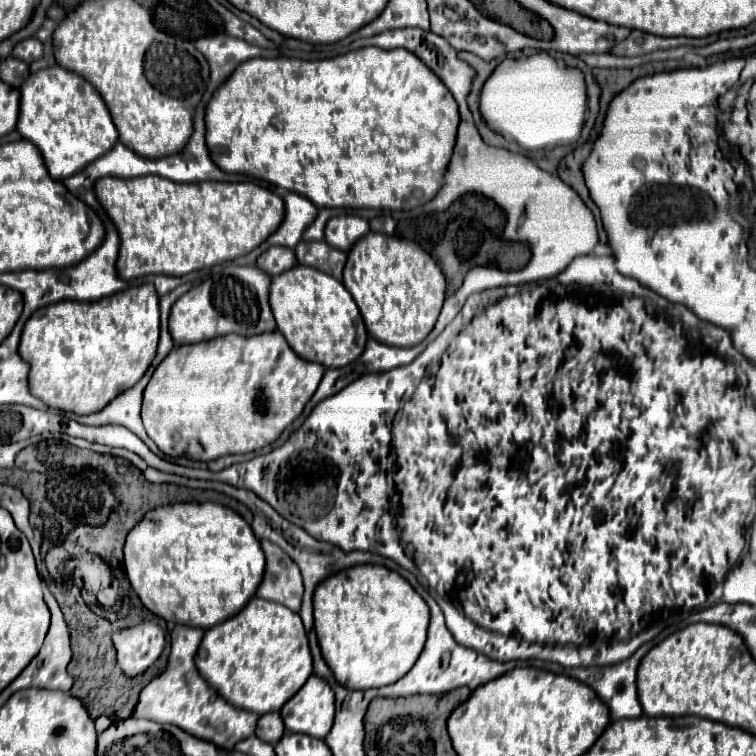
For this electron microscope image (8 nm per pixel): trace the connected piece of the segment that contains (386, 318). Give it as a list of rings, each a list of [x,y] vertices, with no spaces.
[[[367,233],[349,251],[343,285],[365,317],[367,333],[395,347],[419,345],[435,327],[445,301],[445,277],[435,259],[415,241]]]

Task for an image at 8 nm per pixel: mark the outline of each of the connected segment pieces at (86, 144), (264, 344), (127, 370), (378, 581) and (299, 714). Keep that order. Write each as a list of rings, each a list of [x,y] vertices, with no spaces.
[[[59,65],[47,67],[47,69],[41,69],[37,73],[31,73],[25,79],[25,83],[19,87],[19,91],[21,91],[21,107],[19,107],[17,131],[21,133],[23,139],[37,145],[37,149],[41,151],[41,155],[45,159],[49,175],[53,175],[55,179],[65,179],[65,177],[85,169],[85,165],[89,165],[97,157],[103,157],[117,143],[119,133],[117,133],[117,127],[111,119],[111,113],[109,113],[103,97],[81,75],[67,71]]]
[[[279,331],[253,337],[231,333],[197,345],[179,345],[155,369],[143,393],[143,425],[155,445],[171,457],[211,461],[231,453],[257,451],[273,443],[295,417],[301,415],[305,403],[315,393],[323,371],[323,365],[297,357]]]
[[[145,283],[145,285],[129,287],[129,289],[121,291],[121,293],[115,293],[111,297],[105,297],[105,299],[99,299],[99,301],[93,301],[93,303],[85,303],[85,301],[59,301],[59,303],[53,303],[53,305],[37,309],[31,315],[31,319],[25,323],[25,329],[23,329],[23,335],[21,335],[19,353],[31,365],[29,389],[31,389],[31,393],[35,397],[39,397],[45,405],[61,409],[61,411],[71,411],[71,413],[77,413],[77,415],[91,415],[91,413],[97,413],[103,407],[107,407],[109,401],[113,401],[117,395],[121,395],[121,391],[131,389],[145,375],[145,371],[149,369],[149,365],[155,359],[157,345],[159,345],[159,295],[157,295],[153,283]]]
[[[355,565],[325,579],[315,595],[315,631],[325,663],[347,689],[379,689],[409,673],[425,647],[429,607],[395,571],[383,565]]]
[[[309,677],[305,687],[293,695],[281,709],[281,717],[287,731],[305,733],[317,739],[325,739],[333,727],[335,695],[325,679]]]

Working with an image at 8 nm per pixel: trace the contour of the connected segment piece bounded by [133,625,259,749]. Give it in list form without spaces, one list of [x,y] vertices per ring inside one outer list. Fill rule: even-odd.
[[[175,625],[171,631],[171,655],[167,669],[155,677],[149,685],[143,687],[139,695],[139,703],[135,707],[135,717],[177,725],[185,733],[199,737],[203,741],[211,741],[221,749],[233,749],[239,741],[251,737],[257,727],[257,713],[237,709],[229,705],[209,683],[201,677],[195,667],[195,653],[201,645],[205,631],[199,627]]]

